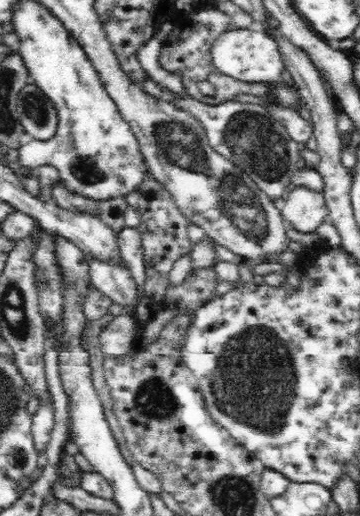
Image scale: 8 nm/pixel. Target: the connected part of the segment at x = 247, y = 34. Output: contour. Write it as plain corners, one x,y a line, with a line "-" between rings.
258,26
250,29
234,27
223,31
211,46
211,57
215,67
221,73
249,83
273,84
282,80
282,72
285,69
281,44
264,28

